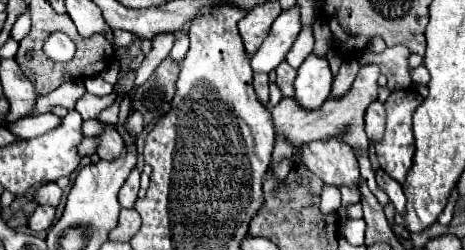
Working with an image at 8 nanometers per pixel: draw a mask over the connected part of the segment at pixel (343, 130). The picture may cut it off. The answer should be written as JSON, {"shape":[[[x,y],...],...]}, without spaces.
{"shape":[[[363,66],[349,90],[349,94],[345,94],[345,98],[333,98],[329,96],[317,110],[301,110],[301,106],[297,106],[295,98],[283,98],[277,106],[271,108],[273,114],[273,122],[275,122],[275,130],[277,134],[283,134],[287,140],[291,140],[291,144],[297,148],[299,144],[307,144],[313,140],[321,140],[321,138],[329,138],[329,136],[341,136],[349,146],[353,146],[356,150],[356,157],[359,158],[359,166],[361,166],[361,176],[365,178],[369,190],[375,194],[375,198],[379,200],[381,206],[385,206],[389,202],[389,196],[377,186],[375,182],[375,172],[371,170],[371,162],[367,158],[367,148],[369,148],[369,138],[363,130],[365,122],[365,110],[371,102],[377,100],[377,78],[379,78],[379,66]]]}

